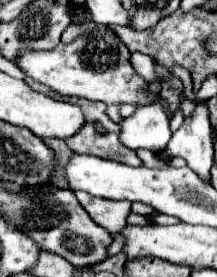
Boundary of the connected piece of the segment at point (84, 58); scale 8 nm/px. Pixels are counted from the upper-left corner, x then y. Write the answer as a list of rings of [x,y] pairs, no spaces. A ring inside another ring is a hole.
[[[96,25],[94,29],[84,29],[84,35],[76,37],[72,43],[60,43],[52,51],[22,51],[16,63],[28,77],[52,87],[60,95],[76,95],[84,99],[102,101],[106,105],[152,105],[160,103],[166,111],[166,101],[160,93],[148,91],[148,81],[142,79],[130,65],[128,47],[116,37],[116,33],[106,25]]]

